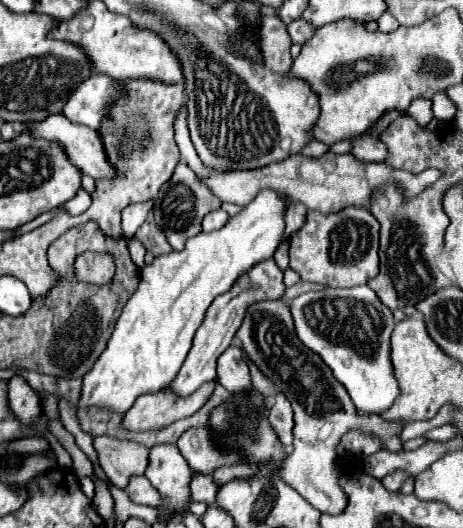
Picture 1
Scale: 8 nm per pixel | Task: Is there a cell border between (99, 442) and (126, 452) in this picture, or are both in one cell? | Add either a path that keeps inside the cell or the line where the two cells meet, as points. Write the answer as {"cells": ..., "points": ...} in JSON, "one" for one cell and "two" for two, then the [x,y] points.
{"cells":"one","points":[[112,444]]}

